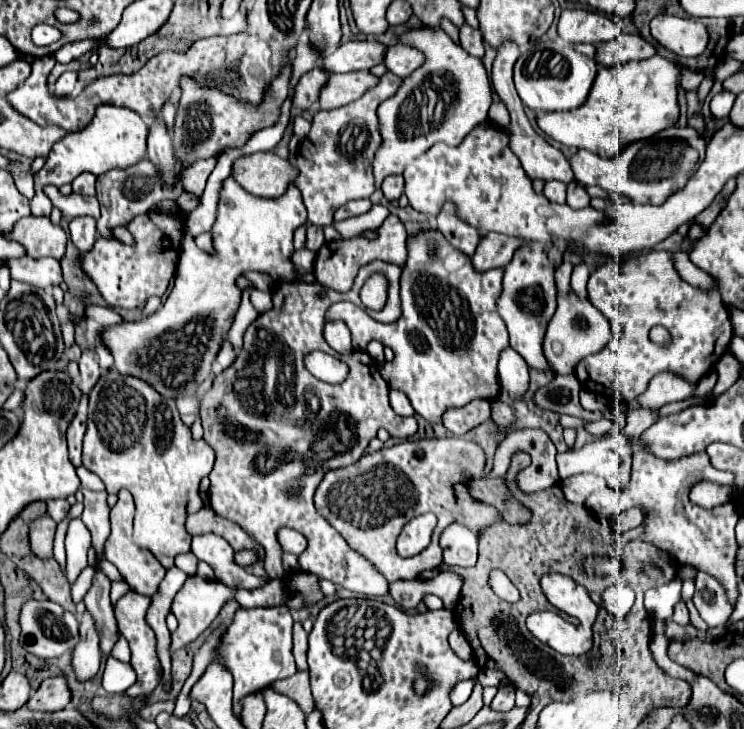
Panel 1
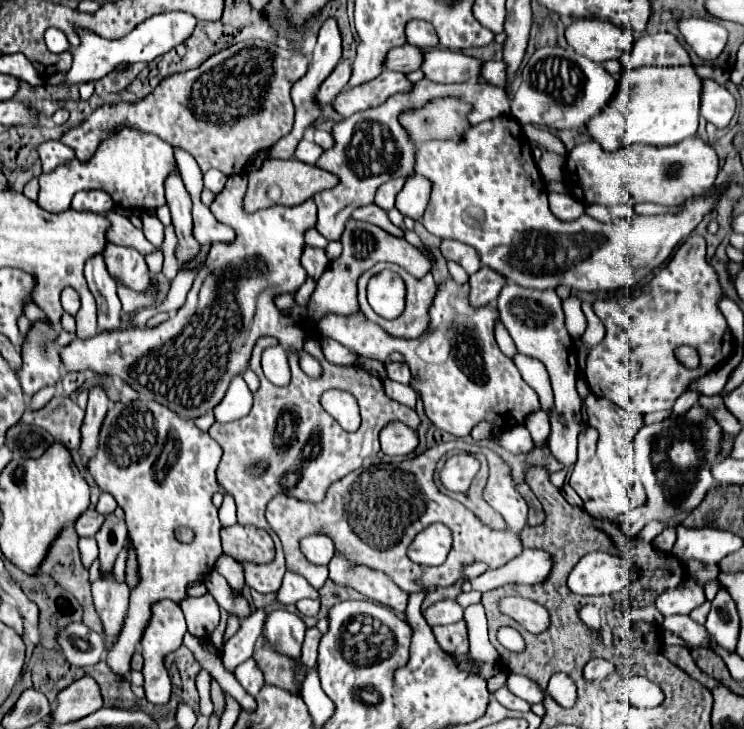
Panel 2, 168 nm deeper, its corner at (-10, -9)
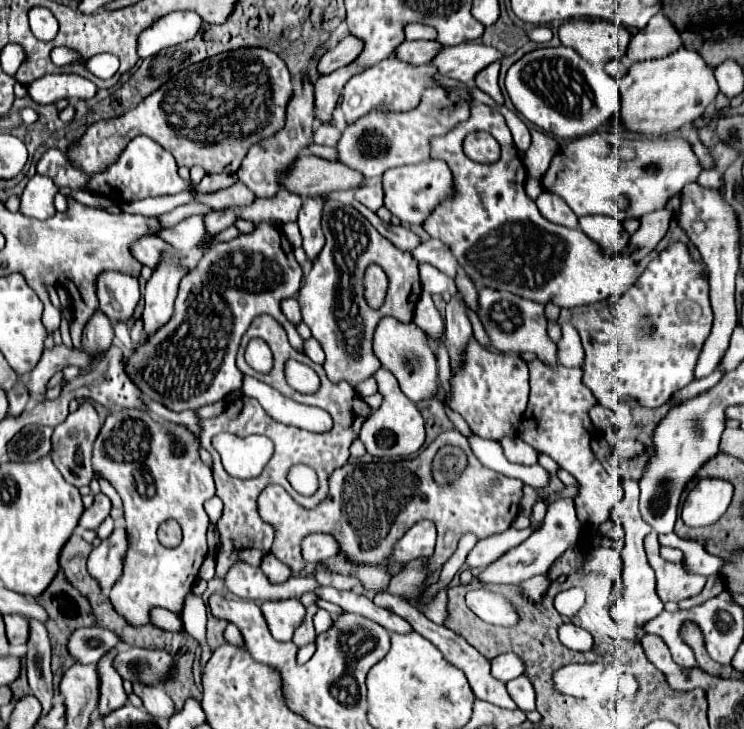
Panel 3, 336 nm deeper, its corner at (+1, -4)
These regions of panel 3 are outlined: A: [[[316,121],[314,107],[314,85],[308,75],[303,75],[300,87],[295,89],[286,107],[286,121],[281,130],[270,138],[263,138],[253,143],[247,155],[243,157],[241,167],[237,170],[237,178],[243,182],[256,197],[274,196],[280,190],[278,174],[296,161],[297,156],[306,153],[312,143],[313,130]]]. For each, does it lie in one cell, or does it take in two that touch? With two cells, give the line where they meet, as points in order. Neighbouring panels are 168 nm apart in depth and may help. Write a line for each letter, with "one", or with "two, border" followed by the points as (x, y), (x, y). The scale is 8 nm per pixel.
A: one

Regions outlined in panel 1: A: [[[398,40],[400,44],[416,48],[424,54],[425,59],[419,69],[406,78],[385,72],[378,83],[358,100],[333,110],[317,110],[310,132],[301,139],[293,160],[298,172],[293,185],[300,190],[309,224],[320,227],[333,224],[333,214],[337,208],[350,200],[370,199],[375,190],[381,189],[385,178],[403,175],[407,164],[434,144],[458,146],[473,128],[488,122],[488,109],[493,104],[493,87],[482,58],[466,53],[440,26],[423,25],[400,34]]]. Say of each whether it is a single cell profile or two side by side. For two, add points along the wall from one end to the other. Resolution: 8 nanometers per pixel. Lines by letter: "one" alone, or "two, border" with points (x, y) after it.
A: two, border (403, 78), (397, 89), (376, 109), (380, 135), (380, 144), (372, 161), (376, 189)

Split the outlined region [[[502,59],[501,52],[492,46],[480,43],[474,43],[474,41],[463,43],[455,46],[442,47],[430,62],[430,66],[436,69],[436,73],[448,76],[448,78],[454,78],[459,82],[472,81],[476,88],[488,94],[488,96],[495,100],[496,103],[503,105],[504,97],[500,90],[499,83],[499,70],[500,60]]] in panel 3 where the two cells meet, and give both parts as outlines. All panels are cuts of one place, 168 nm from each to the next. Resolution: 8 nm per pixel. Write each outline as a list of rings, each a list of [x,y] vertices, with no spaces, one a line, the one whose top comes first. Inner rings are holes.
[[[474,41],[442,47],[430,62],[436,73],[459,82],[474,81],[475,75],[491,62],[500,61],[501,52],[492,46]]]
[[[500,61],[491,62],[489,66],[486,66],[484,70],[480,70],[479,73],[475,75],[473,83],[476,88],[488,94],[496,103],[503,105],[504,97],[497,82],[497,80],[499,80],[499,70]]]

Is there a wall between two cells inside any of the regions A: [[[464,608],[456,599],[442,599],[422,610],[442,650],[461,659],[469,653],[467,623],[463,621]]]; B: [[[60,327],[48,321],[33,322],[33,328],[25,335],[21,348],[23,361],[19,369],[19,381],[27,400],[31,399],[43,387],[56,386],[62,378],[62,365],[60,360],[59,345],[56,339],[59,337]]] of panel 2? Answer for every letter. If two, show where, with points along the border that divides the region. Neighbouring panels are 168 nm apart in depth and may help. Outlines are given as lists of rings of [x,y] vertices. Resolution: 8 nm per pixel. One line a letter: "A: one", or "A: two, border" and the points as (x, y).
A: two, border (462, 620), (450, 624), (437, 625), (433, 628)
B: one

